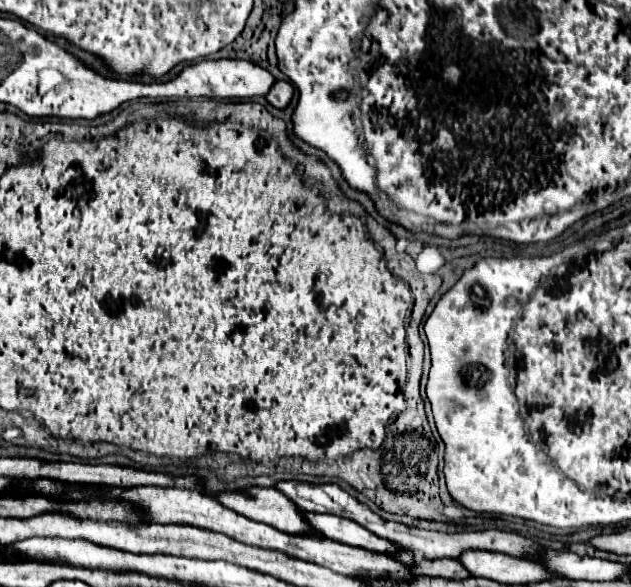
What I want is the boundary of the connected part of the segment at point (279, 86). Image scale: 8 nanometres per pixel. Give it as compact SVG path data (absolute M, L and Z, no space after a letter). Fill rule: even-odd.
M277 82L277 84L273 86L273 90L269 90L269 94L267 94L265 98L267 98L267 102L269 102L271 106L283 110L283 108L289 106L289 102L291 102L291 98L293 98L293 86L291 86L289 82Z

